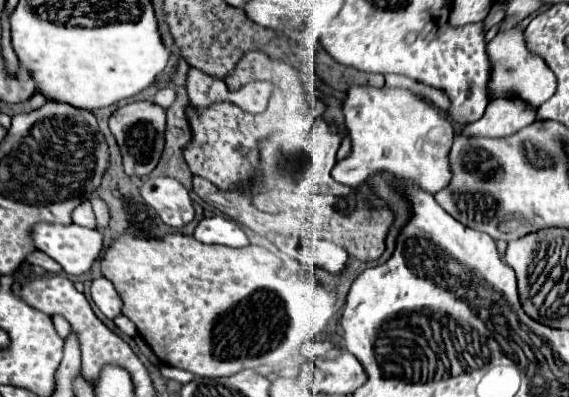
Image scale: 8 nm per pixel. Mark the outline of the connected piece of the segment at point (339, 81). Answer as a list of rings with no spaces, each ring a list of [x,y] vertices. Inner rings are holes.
[[[323,47],[315,51],[313,69],[333,89],[347,89],[351,83],[359,83],[359,85],[383,85],[385,83],[383,75],[379,73],[363,73],[353,67],[335,63],[333,57]]]

